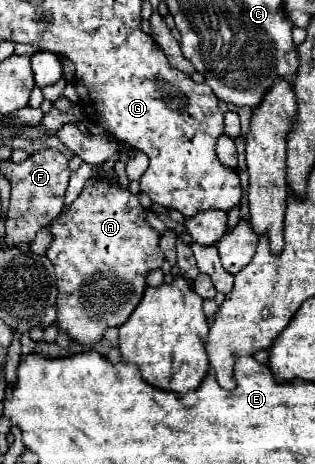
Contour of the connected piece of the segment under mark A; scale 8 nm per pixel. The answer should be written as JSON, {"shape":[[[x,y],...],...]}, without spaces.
{"shape":[[[96,167],[96,173],[90,181],[86,181],[80,197],[62,209],[58,221],[52,221],[50,229],[54,235],[54,241],[50,243],[46,257],[52,261],[58,281],[58,317],[56,323],[60,331],[66,331],[74,341],[92,345],[102,339],[106,327],[118,327],[122,325],[134,307],[138,305],[138,299],[142,299],[144,287],[146,287],[146,273],[150,269],[162,267],[164,255],[158,247],[158,231],[150,227],[150,223],[144,217],[144,207],[140,205],[136,195],[130,195],[128,189],[124,189],[116,181],[106,181],[98,173],[100,167]]]}

